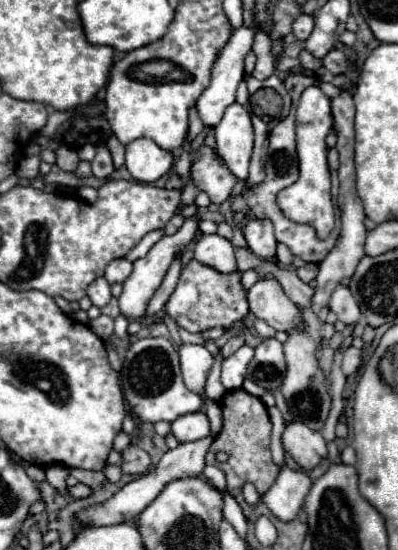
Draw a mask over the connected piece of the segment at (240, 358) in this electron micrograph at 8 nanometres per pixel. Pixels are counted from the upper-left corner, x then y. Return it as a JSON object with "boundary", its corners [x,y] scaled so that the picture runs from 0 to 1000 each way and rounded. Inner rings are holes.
{"boundary":[[[608,627],[588,645],[563,653],[558,660],[558,696],[573,711],[603,707],[608,693],[618,685],[618,667],[638,645],[638,635],[623,627]]]}

